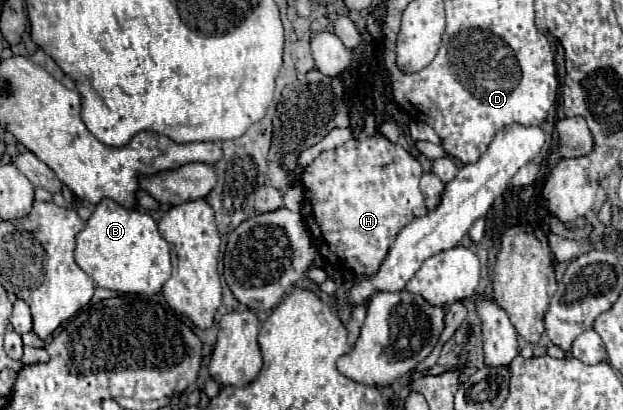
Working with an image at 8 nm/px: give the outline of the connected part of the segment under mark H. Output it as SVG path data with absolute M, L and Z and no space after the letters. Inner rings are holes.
M376 134L366 140L348 140L346 144L322 152L302 174L306 188L304 198L304 220L308 222L310 234L316 240L322 256L332 260L336 266L350 270L356 276L368 276L380 268L380 260L386 256L398 232L410 224L416 216L428 212L424 196L418 188L422 176L422 166L412 158L400 144L392 144L382 134Z

